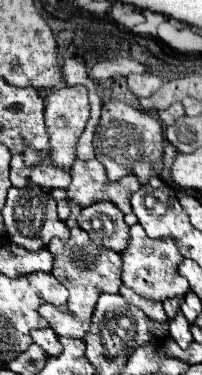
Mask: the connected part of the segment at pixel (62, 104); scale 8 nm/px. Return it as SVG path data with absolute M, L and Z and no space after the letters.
M75 86L51 88L45 96L45 128L47 128L47 134L49 134L51 150L39 154L37 150L33 150L31 146L25 144L25 150L23 150L25 166L35 168L35 166L47 164L47 166L55 166L55 168L61 168L61 170L69 172L73 162L75 162L75 142L85 130L85 124L89 120L89 110L91 108L89 108L85 86L79 86L79 88L75 88Z

